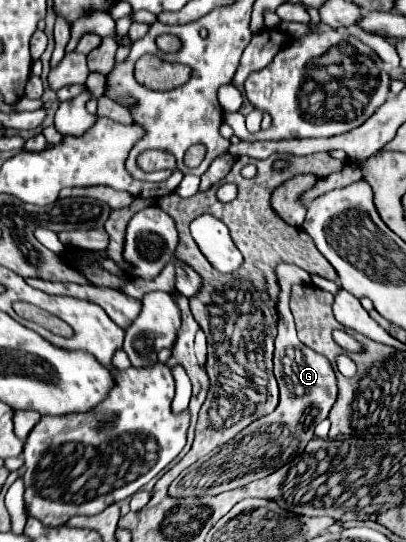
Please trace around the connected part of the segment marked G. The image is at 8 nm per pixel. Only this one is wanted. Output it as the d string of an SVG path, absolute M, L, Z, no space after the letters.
M279 264L275 272L281 284L281 300L277 304L279 334L275 338L273 372L281 390L281 402L275 412L251 422L229 444L219 446L219 466L225 466L225 462L291 462L297 454L305 450L307 442L313 438L315 426L327 418L331 406L337 400L337 378L329 360L299 342L289 310L291 286L310 284L311 274L291 264Z

